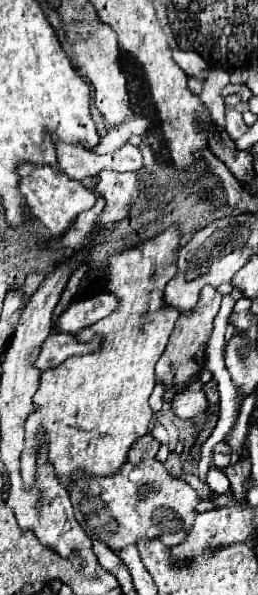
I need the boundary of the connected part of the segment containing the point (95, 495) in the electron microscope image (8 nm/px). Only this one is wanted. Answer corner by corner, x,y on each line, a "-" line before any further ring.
145,459
139,465
125,463
119,473
109,477
87,477
76,471
69,495
79,525
91,539
105,543
115,553
119,553
119,547
129,547
143,537
159,539
165,547
175,547
187,537
199,515
195,513
199,505
197,491
181,477
167,473
157,459

